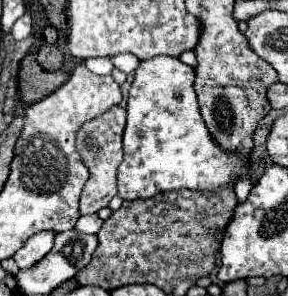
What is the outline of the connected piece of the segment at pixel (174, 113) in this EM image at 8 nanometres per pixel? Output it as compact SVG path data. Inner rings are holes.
M158 55L146 61L140 61L128 97L128 123L124 131L124 159L118 167L118 197L132 199L148 199L158 193L192 189L200 193L212 193L222 187L234 185L240 179L250 179L252 169L246 157L240 151L222 149L208 133L204 119L198 109L196 93L194 93L194 69L182 63L176 57Z

